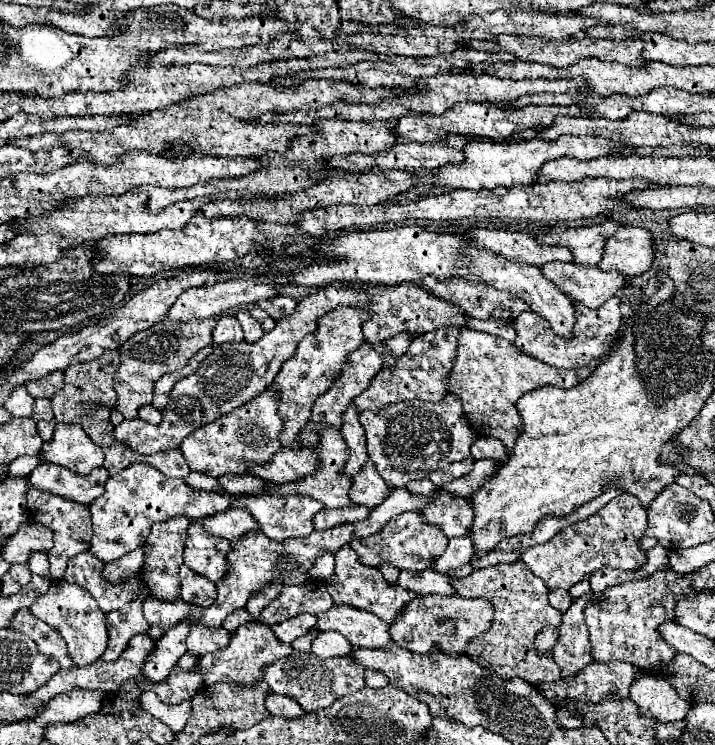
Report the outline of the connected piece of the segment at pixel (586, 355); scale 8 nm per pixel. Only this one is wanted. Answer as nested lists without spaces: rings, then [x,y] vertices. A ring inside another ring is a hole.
[[[618,296],[608,298],[606,306],[598,308],[598,310],[590,310],[580,302],[573,302],[573,305],[576,310],[576,328],[574,328],[572,340],[562,340],[560,336],[556,336],[548,328],[548,322],[544,318],[540,318],[540,324],[538,324],[536,312],[524,312],[514,320],[514,330],[516,330],[514,346],[532,358],[538,358],[540,362],[546,362],[546,364],[552,364],[558,368],[582,368],[590,360],[604,356],[608,352],[608,346],[612,342],[616,342],[618,328],[622,322],[620,298]]]

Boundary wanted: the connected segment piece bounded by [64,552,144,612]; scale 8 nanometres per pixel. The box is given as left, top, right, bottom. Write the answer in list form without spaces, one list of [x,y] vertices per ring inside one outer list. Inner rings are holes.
[[[80,552],[80,556],[68,560],[64,580],[86,588],[94,596],[102,612],[122,608],[124,604],[130,604],[140,596],[140,592],[144,590],[140,576],[112,584],[104,576],[104,566],[106,564],[98,560],[92,552]]]

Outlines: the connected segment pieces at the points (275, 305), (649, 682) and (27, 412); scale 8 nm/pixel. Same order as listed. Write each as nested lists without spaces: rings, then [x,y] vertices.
[[[274,296],[270,300],[260,300],[256,302],[256,306],[260,306],[262,310],[266,310],[274,320],[278,320],[280,316],[286,316],[290,312],[294,312],[296,308],[296,300],[294,298],[288,298],[288,296]]]
[[[644,676],[632,684],[630,696],[640,712],[640,716],[648,716],[660,722],[676,722],[686,716],[688,704],[676,696],[676,690],[660,678]]]
[[[18,386],[16,390],[12,390],[10,398],[6,400],[4,408],[8,408],[8,414],[12,418],[26,418],[32,416],[32,396],[28,396],[24,386]]]

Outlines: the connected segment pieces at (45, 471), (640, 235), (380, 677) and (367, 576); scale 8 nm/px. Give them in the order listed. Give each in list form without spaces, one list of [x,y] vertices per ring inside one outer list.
[[[38,464],[30,474],[30,484],[38,490],[46,490],[52,494],[60,494],[74,502],[90,504],[96,496],[102,496],[104,482],[108,480],[106,468],[96,468],[88,476],[80,476],[70,468],[60,464]]]
[[[620,226],[616,230],[616,234],[608,236],[606,244],[604,244],[604,252],[602,252],[602,260],[598,262],[598,268],[604,272],[620,272],[624,276],[640,276],[642,272],[646,272],[654,260],[654,238],[648,230],[644,228],[634,228],[634,226]]]
[[[365,670],[365,683],[372,688],[382,688],[389,684],[389,680],[381,672]]]
[[[348,544],[336,552],[336,568],[334,568],[334,574],[326,580],[326,588],[328,588],[330,596],[334,598],[334,604],[348,604],[348,606],[372,612],[388,624],[390,624],[390,620],[396,618],[398,612],[404,610],[404,604],[408,604],[408,600],[412,600],[416,596],[414,592],[408,592],[396,584],[386,582],[386,578],[382,576],[382,572],[378,568],[364,566]]]

